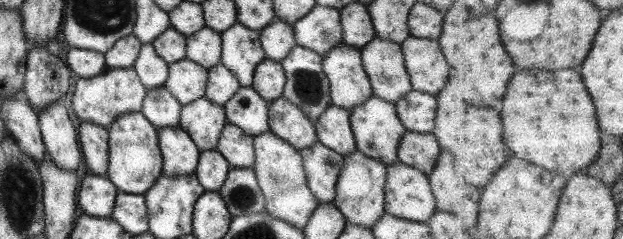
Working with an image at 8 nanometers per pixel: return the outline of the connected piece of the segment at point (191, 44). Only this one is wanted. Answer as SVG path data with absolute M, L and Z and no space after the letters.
M203 27L198 32L185 36L185 59L209 69L219 63L221 36Z

